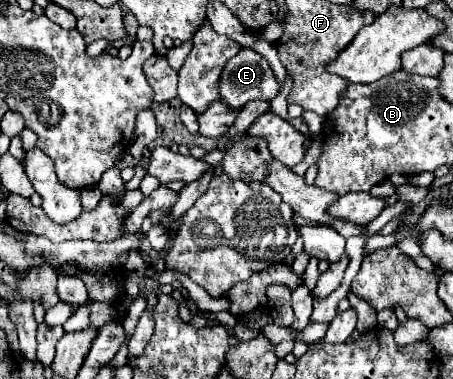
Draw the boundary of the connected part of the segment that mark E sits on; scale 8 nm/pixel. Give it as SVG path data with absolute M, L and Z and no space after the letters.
M242 48L224 68L220 80L222 102L240 108L250 100L274 100L280 90L264 56L252 48Z

